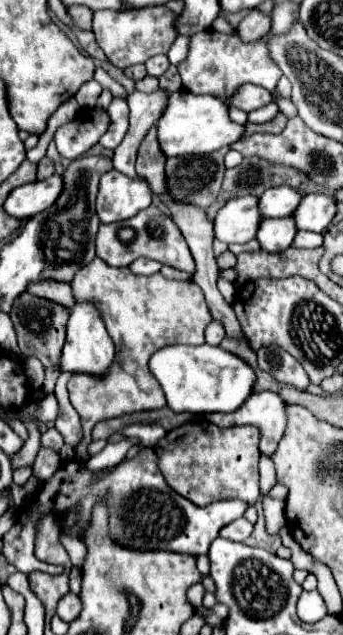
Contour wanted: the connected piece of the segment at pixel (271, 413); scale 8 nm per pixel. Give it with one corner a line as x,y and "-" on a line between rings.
261,391
253,393
253,399
241,407
241,411
235,411
233,415
205,415
207,421
215,423
217,427
235,427
235,425
257,425
261,427
261,453
271,457
285,435
287,427
287,403
281,399
281,395
273,391

